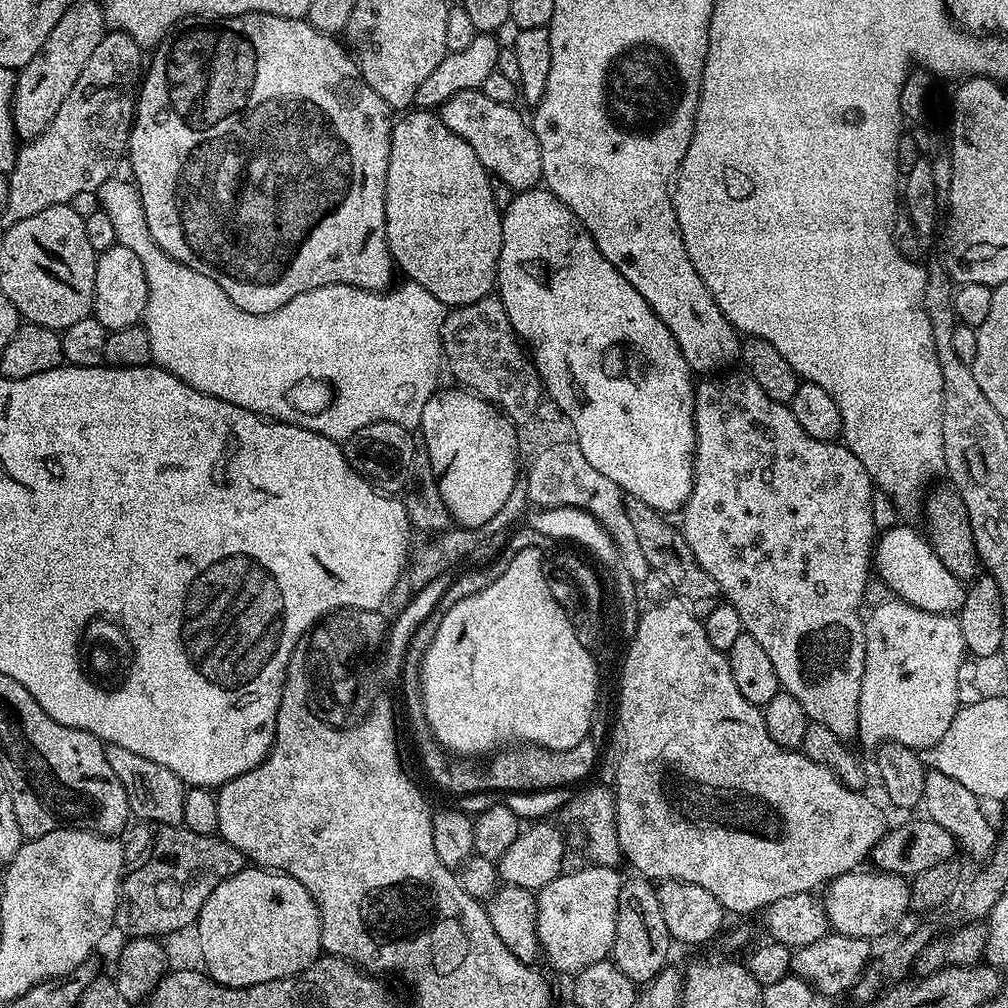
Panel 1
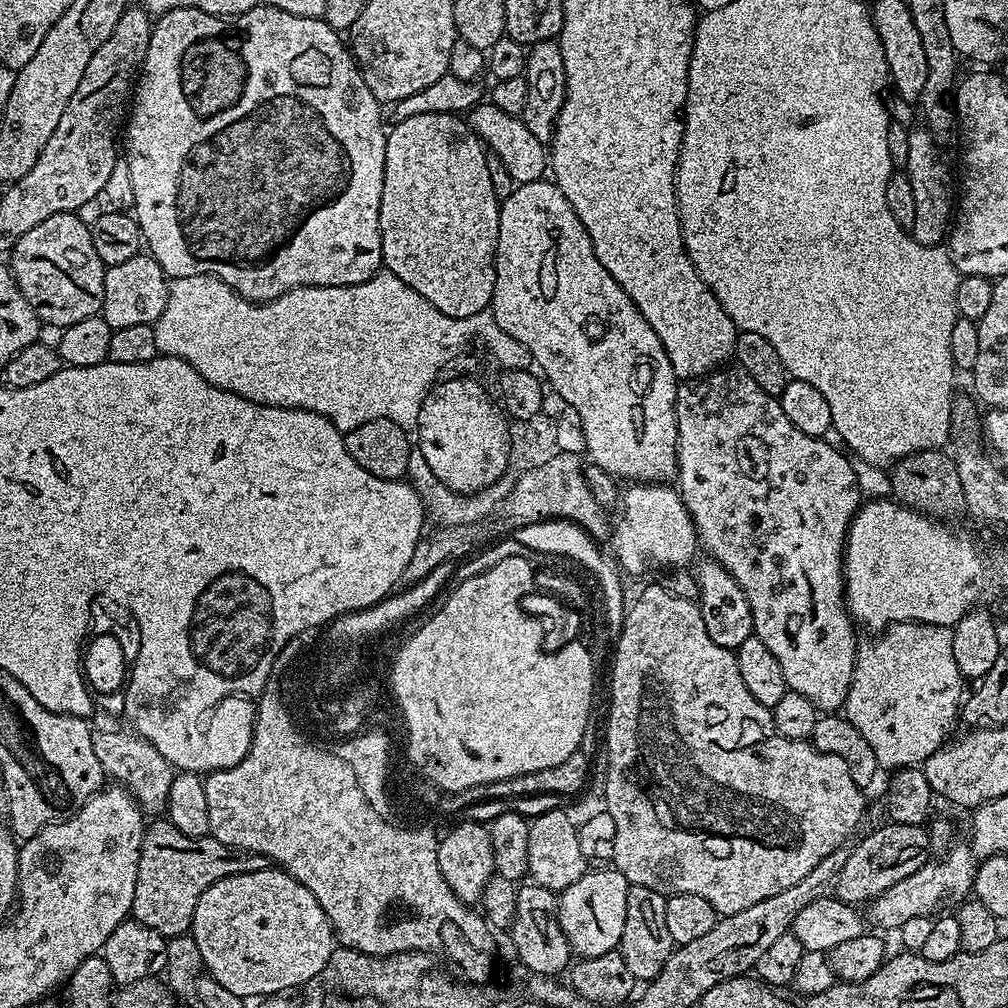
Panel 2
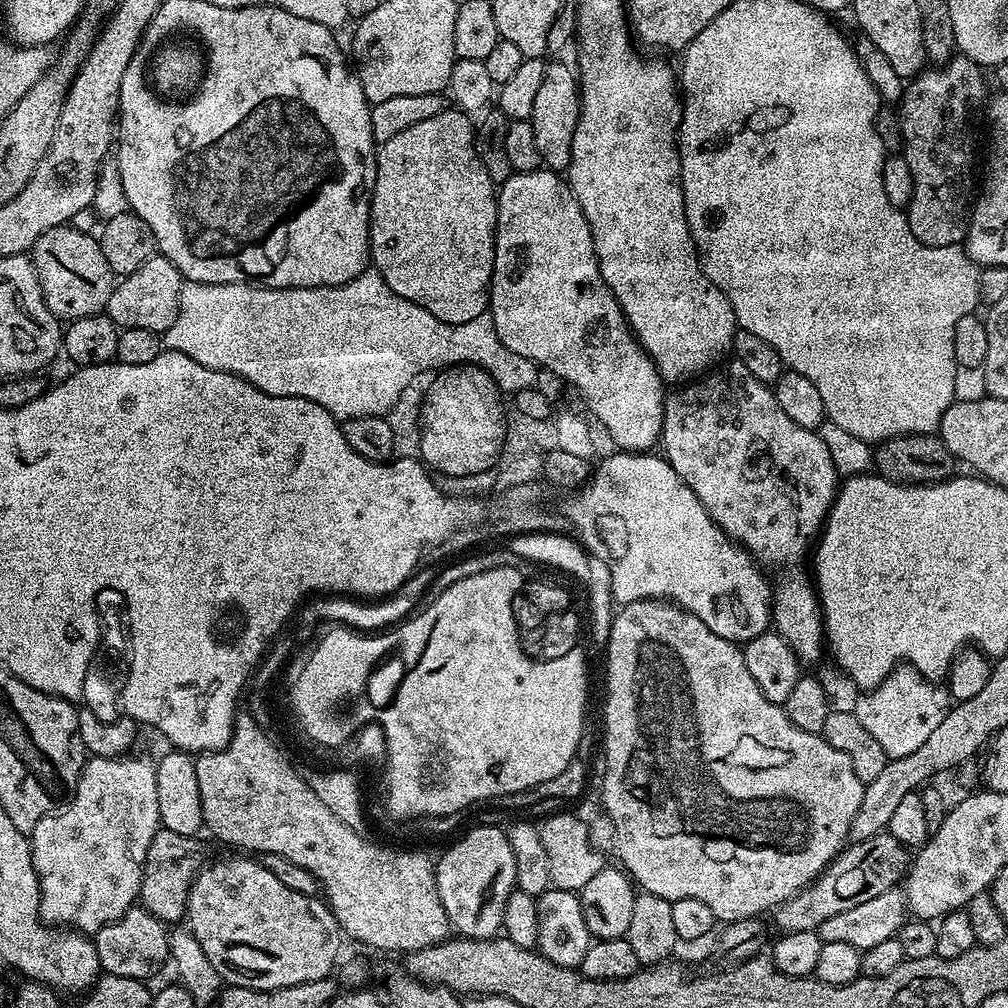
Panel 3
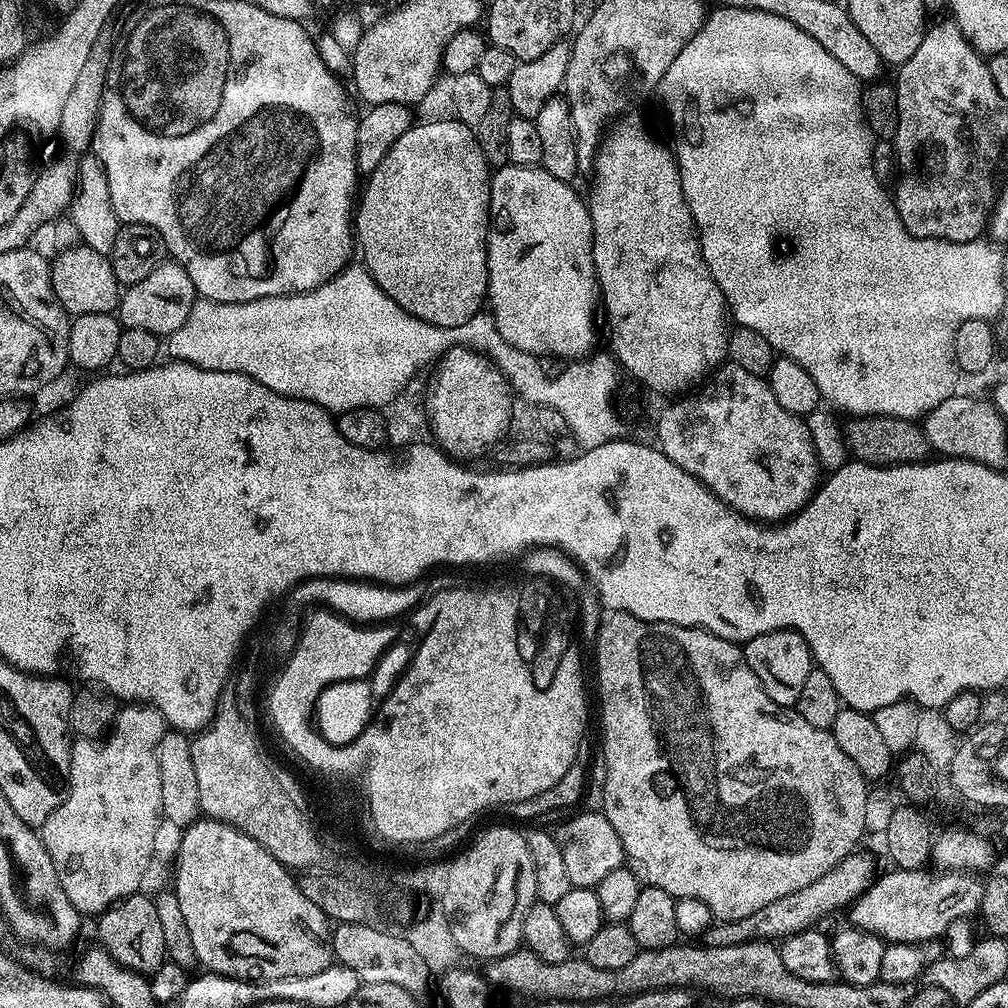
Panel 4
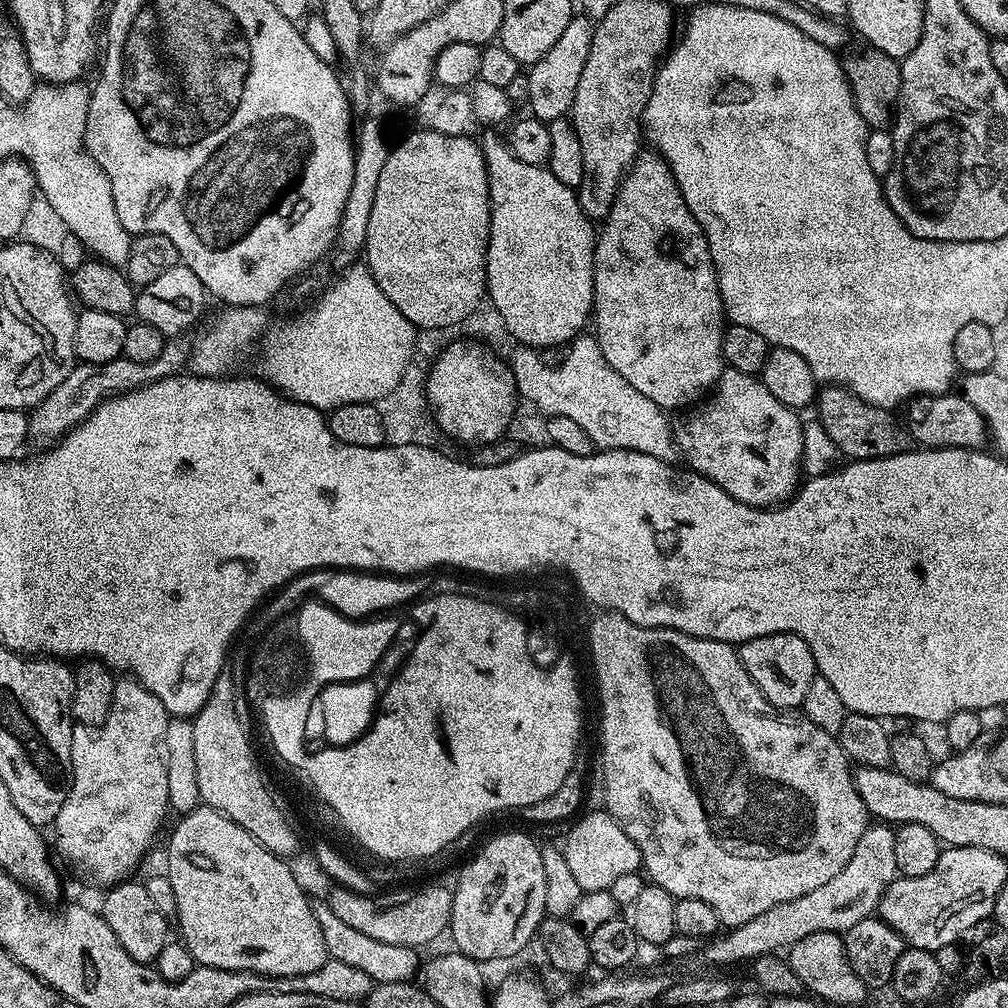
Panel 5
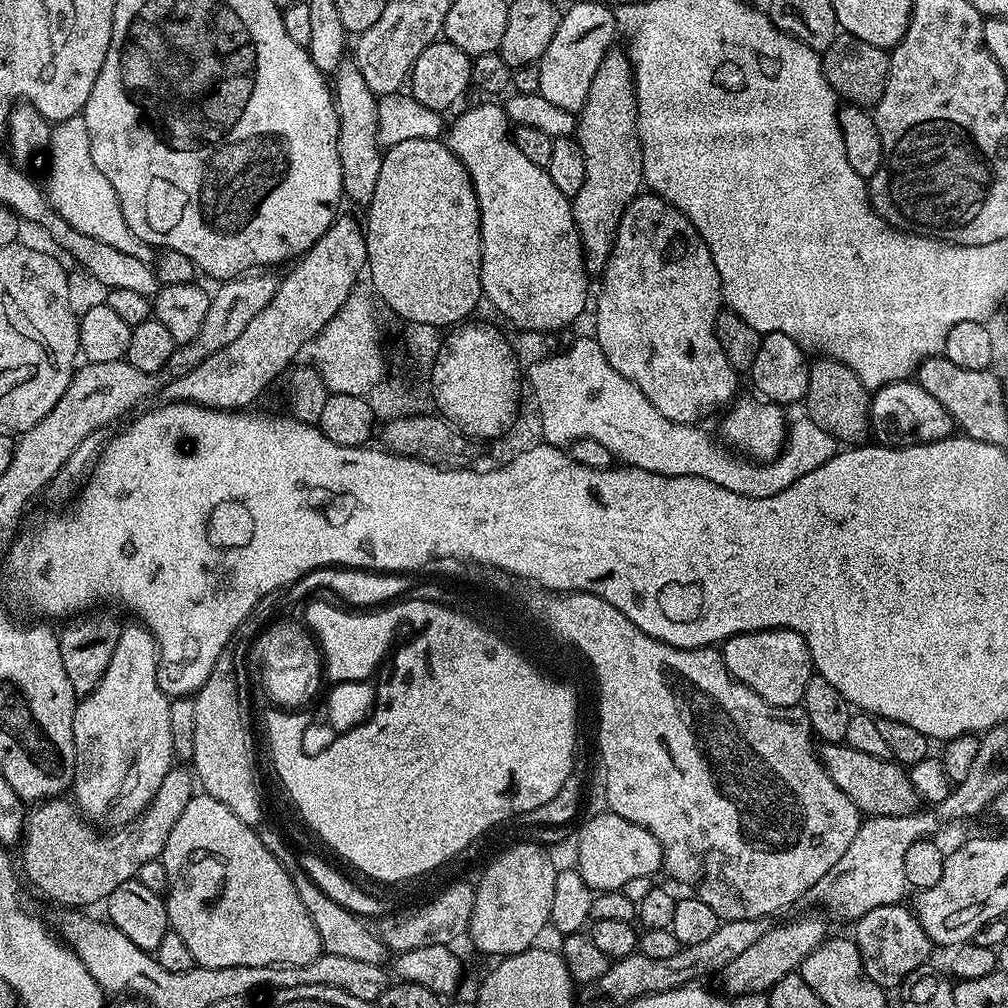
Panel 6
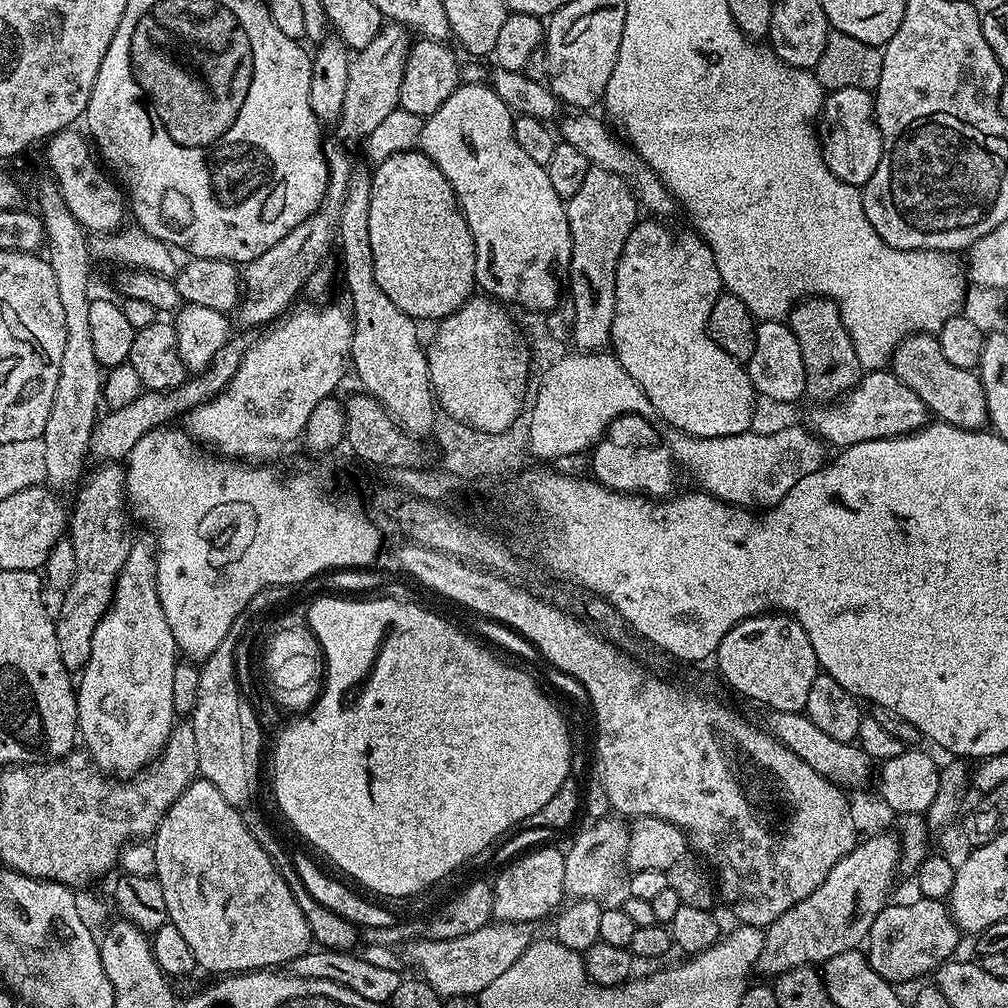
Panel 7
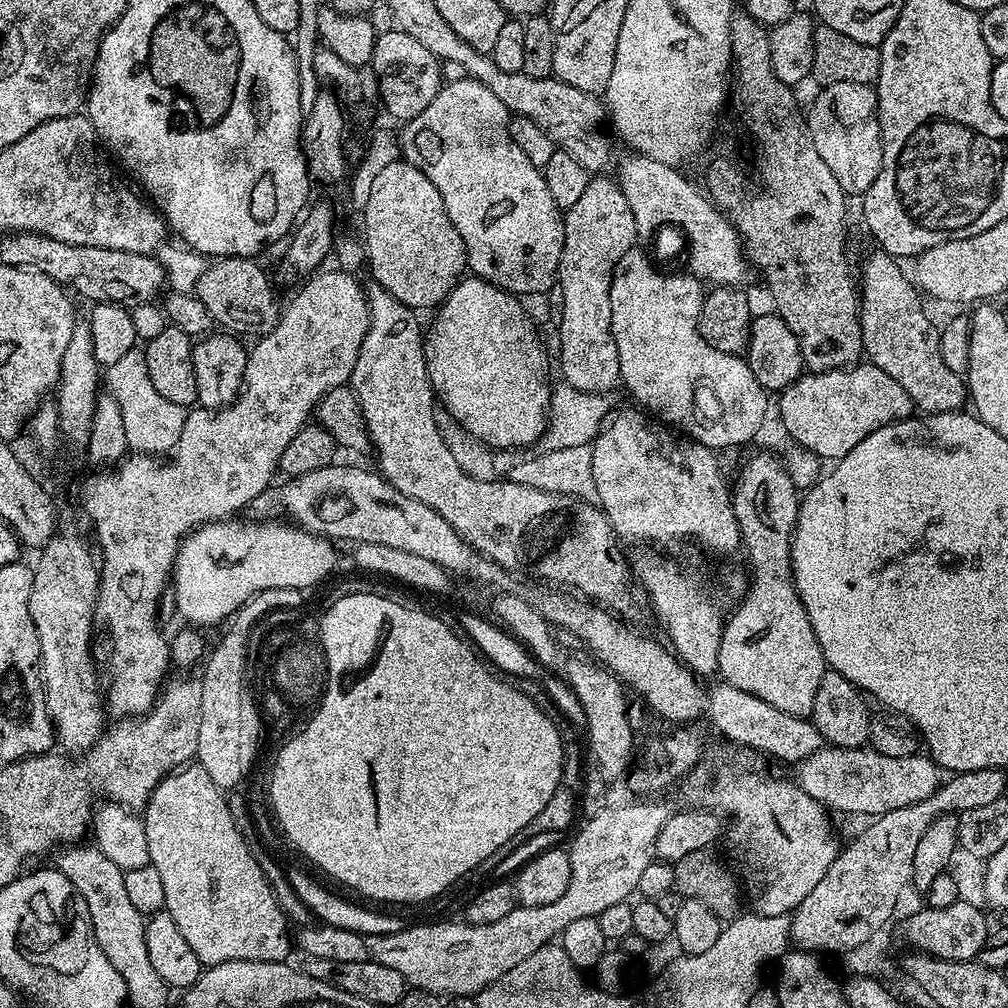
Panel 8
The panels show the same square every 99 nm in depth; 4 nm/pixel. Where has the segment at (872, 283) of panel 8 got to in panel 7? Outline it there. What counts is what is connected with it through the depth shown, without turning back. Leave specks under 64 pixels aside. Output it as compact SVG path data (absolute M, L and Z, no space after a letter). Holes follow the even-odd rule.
M917 332L894 350L890 371L899 378L918 398L922 398L929 413L937 421L953 424L971 432L983 429L988 424L988 407L983 390L980 389L979 375L973 370L962 370L962 366L950 366L942 355L942 346L935 335Z

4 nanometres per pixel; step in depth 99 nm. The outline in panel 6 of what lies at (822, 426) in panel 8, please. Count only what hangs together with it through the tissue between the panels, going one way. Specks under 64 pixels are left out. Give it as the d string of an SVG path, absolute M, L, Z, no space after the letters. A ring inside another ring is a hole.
M915 379L899 380L875 389L870 396L870 428L884 446L929 444L953 435L954 425L946 406L926 394Z

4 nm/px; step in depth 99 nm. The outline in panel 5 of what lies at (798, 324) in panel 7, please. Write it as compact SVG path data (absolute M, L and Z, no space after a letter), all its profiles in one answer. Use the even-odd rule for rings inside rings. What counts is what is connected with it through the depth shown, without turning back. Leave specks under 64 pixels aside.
M829 384L819 389L814 401L815 415L821 426L834 438L834 446L841 457L853 460L873 460L879 456L893 456L909 451L910 437L901 421L892 417L886 408L879 408L855 396L849 388Z

